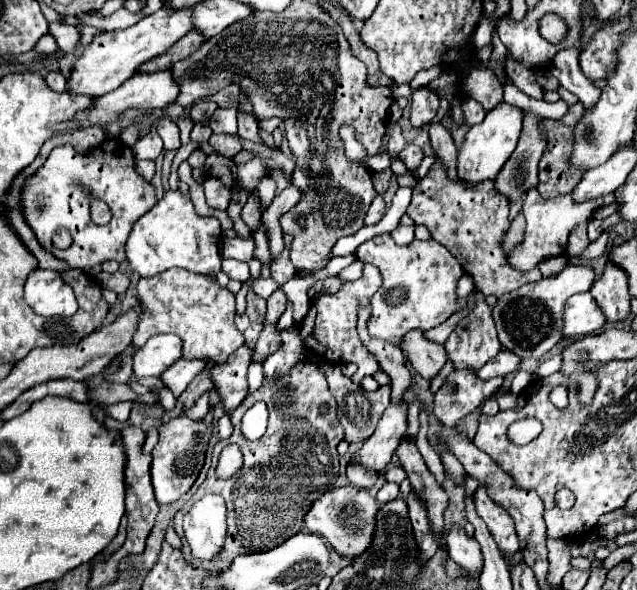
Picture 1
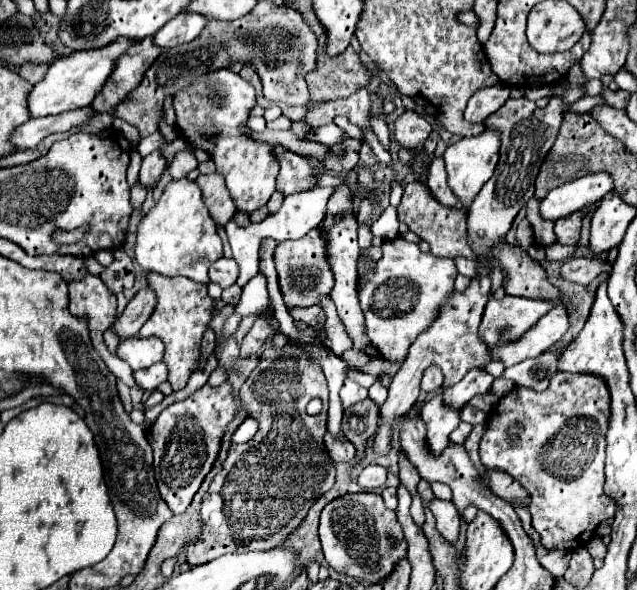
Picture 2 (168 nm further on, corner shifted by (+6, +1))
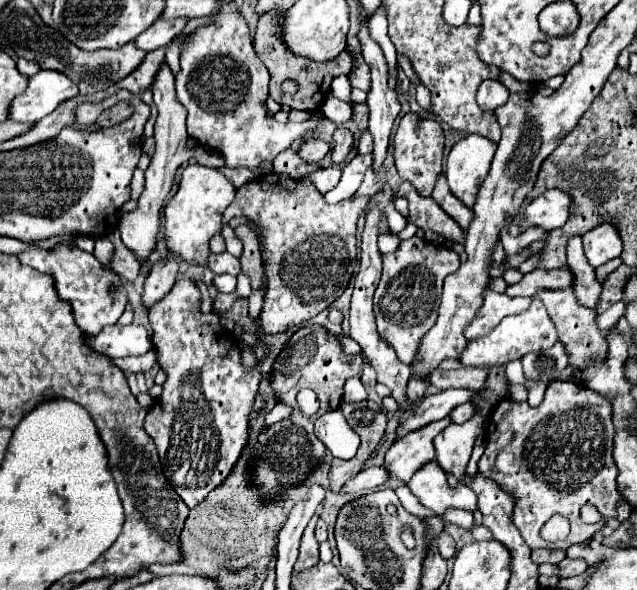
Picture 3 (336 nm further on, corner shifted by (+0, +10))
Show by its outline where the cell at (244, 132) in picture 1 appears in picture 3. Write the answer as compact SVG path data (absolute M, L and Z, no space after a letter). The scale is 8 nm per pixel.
M331 166L331 168L319 168L317 172L303 176L301 180L311 180L319 192L327 192L327 190L335 188L335 184L339 182L339 176L341 176L341 170Z

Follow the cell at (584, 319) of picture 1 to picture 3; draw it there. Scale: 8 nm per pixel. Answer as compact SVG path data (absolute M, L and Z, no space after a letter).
M537 298L533 300L531 308L519 316L507 316L491 334L471 340L467 348L463 350L461 362L465 366L503 366L511 360L519 360L527 352L539 352L545 348L551 348L557 342L557 328L547 316L547 310L543 308L543 302Z

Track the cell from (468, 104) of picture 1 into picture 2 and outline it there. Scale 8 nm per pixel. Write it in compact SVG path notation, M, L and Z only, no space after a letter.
M497 83L493 87L479 89L467 103L465 119L471 123L483 123L491 113L495 113L507 99L509 99L509 85Z

